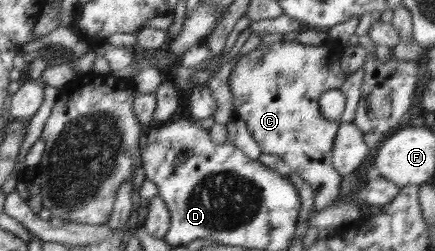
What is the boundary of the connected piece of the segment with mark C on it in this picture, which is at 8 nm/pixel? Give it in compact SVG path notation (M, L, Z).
M271 38L273 44L265 45L265 40L251 52L236 60L229 76L229 85L233 94L234 115L241 118L249 133L255 138L262 153L275 154L289 166L291 171L301 176L313 188L314 209L316 212L333 204L341 191L343 176L335 170L332 162L332 149L340 121L323 117L319 110L321 95L331 89L340 90L348 76L341 69L341 43L326 43L318 45L301 45L296 40Z

